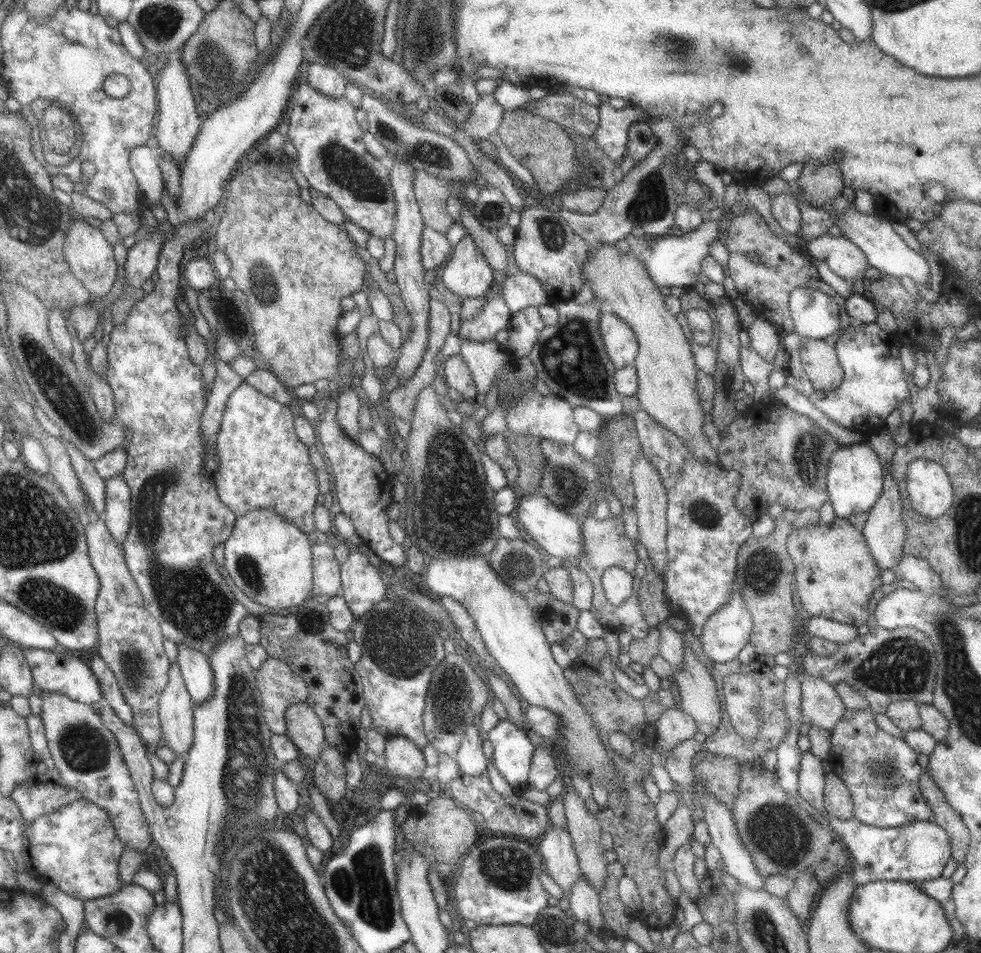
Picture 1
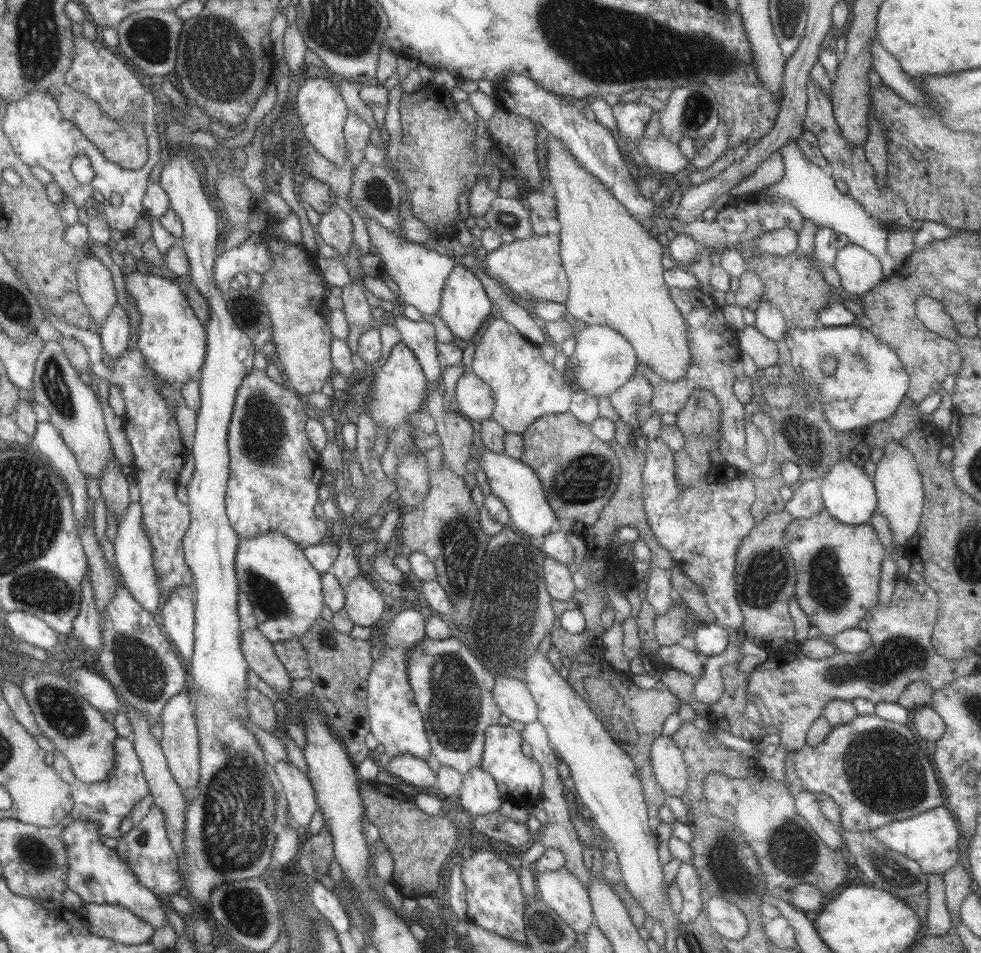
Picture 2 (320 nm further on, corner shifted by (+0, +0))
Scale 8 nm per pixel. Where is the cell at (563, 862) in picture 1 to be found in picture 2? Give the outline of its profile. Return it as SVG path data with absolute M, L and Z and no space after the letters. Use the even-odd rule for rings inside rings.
M565 866L559 871L538 873L537 899L543 901L573 931L584 934L595 924L588 892Z

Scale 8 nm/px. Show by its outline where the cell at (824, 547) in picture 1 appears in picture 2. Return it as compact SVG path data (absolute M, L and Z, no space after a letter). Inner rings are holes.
M823 509L809 518L791 519L782 541L796 570L795 601L815 632L833 638L849 628L856 628L867 611L878 604L880 566L886 550L871 526L841 524Z

